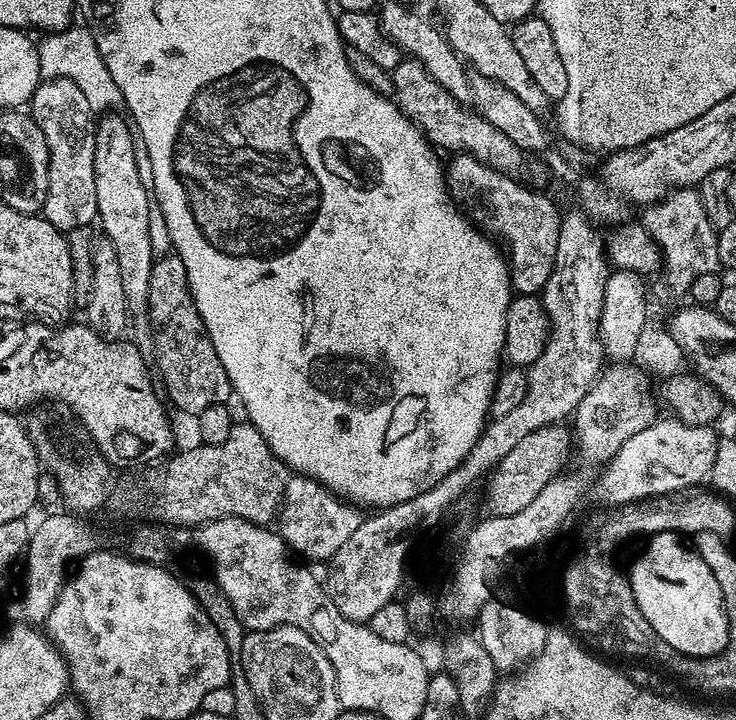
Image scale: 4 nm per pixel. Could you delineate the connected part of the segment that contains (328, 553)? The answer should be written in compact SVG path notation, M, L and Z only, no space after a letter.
M292 474L289 475L288 484L285 486L283 503L278 513L278 534L293 553L301 552L312 560L328 562L338 550L338 546L343 546L346 538L350 538L354 530L358 530L362 519L360 512L361 509L357 505L345 502L317 480Z

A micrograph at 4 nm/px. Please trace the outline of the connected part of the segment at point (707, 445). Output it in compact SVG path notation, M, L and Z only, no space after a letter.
M677 418L669 419L657 419L654 424L646 426L644 430L627 439L611 460L603 465L604 473L597 478L593 488L591 485L590 496L593 496L600 504L623 506L633 504L636 500L649 500L651 496L665 496L683 488L695 488L703 485L712 475L712 467L718 454L716 428L709 425L688 425Z

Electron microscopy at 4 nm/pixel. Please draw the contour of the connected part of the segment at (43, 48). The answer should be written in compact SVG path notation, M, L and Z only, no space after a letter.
M78 24L71 25L60 32L47 33L44 40L37 43L39 54L39 70L43 79L65 79L73 81L78 90L86 97L94 112L107 111L108 104L121 105L121 91L118 90L114 78L106 69L102 60L101 52L98 50L97 42L93 38L91 29Z

